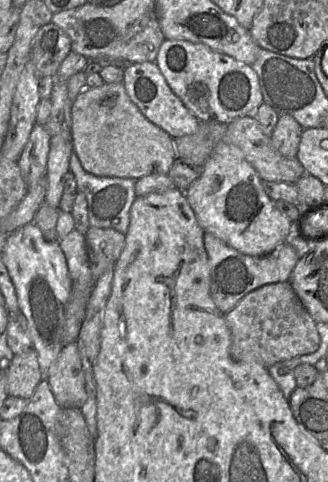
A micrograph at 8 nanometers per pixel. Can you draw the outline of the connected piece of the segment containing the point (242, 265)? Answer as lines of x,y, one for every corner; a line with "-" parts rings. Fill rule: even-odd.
204,232
204,248
210,267
210,292
218,309
226,314
248,293
264,285
287,282
299,257
296,250
284,243
263,256
249,256
230,247
211,233

